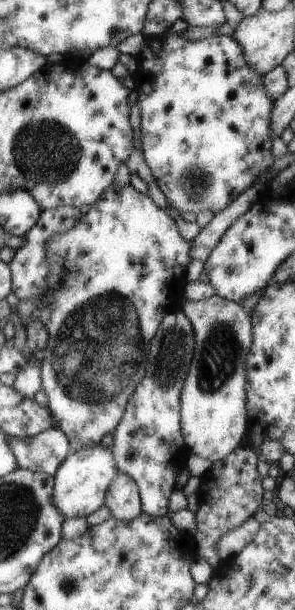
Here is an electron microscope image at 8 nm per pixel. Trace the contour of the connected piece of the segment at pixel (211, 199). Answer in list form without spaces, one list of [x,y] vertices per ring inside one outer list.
[[[167,27],[158,35],[145,36],[138,54],[135,56],[136,70],[132,75],[134,89],[138,94],[140,124],[139,124],[139,140],[141,142],[141,154],[145,164],[149,167],[153,178],[156,180],[161,192],[167,200],[169,208],[177,210],[179,215],[185,213],[199,214],[205,210],[211,210],[213,216],[217,212],[221,212],[227,204],[231,204],[238,194],[241,194],[248,186],[251,186],[261,172],[268,170],[274,160],[271,155],[271,132],[269,132],[269,116],[271,116],[271,108],[273,101],[263,84],[263,77],[257,74],[251,66],[247,66],[245,62],[244,52],[241,52],[241,46],[235,42],[230,36],[223,36],[213,33],[201,40],[185,40],[179,33],[171,32]]]

